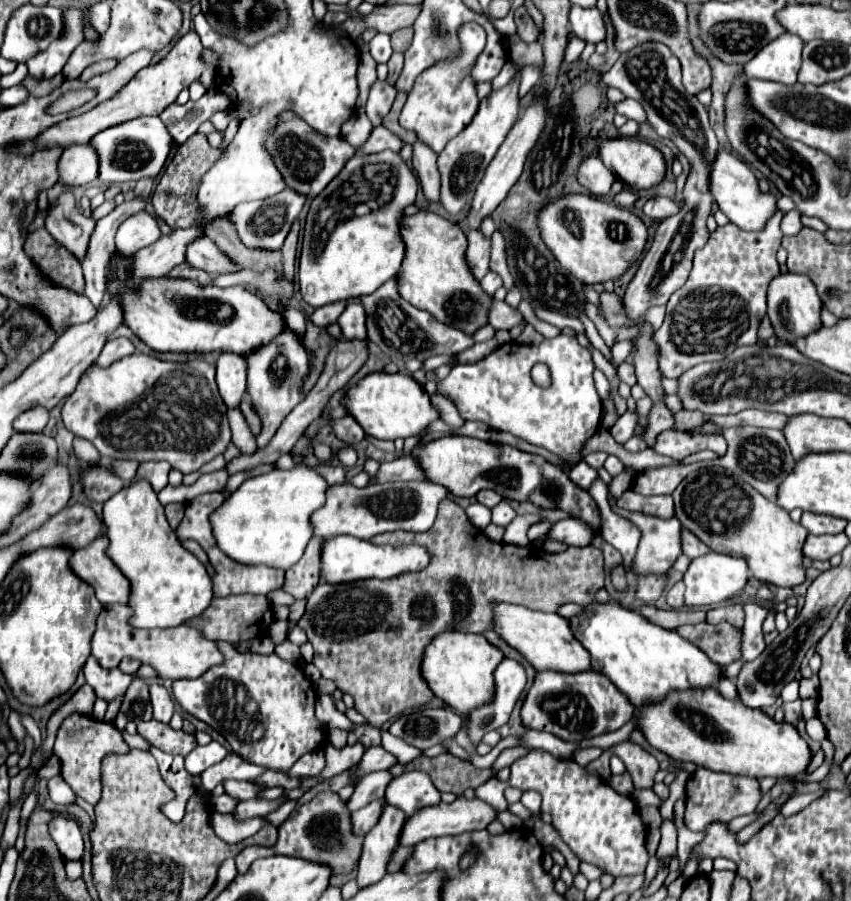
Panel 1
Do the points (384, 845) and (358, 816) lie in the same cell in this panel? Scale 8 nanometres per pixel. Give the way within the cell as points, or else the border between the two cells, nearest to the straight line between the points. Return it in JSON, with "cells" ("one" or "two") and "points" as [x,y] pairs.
{"cells":"two","points":[[364,836],[379,822],[380,816],[383,814],[384,806],[386,804]]}

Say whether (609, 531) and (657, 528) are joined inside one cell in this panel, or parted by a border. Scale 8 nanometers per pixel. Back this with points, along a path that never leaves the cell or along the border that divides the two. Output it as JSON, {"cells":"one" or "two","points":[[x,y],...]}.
{"cells":"two","points":[[612,508],[621,517],[635,521],[642,531],[634,562],[634,572]]}

